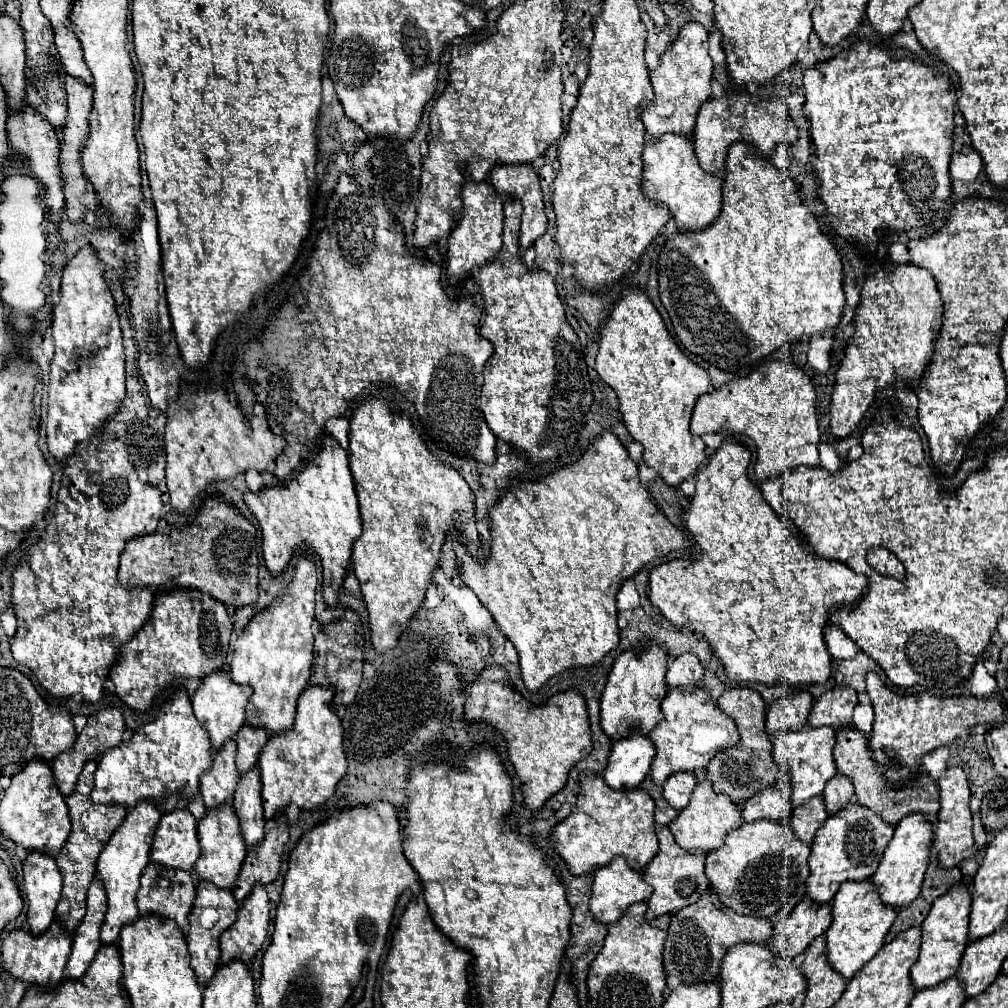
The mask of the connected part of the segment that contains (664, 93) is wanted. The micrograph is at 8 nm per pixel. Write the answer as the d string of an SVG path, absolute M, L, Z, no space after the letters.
M698 22L684 24L674 46L662 54L658 68L650 72L654 102L642 112L642 122L650 138L656 140L662 138L664 134L678 134L684 138L694 136L696 114L700 106L710 98L712 70L714 64L708 50L708 32Z

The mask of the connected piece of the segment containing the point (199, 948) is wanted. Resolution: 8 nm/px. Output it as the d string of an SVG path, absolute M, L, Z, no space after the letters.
M198 884L196 886L196 900L194 900L194 908L188 916L190 920L190 930L186 936L188 942L188 950L190 950L190 958L192 958L192 970L196 974L196 980L200 986L206 986L212 976L218 970L218 960L220 960L220 934L230 928L230 924L236 920L236 910L238 904L234 900L234 896L230 894L230 890L222 890L216 888L214 884Z

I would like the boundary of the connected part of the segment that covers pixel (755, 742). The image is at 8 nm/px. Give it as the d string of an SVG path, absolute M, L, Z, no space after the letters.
M732 688L732 690L724 690L724 694L718 698L718 708L736 722L740 732L740 742L732 748L718 752L710 760L706 768L706 780L712 784L714 792L726 794L730 800L734 800L734 804L742 806L754 794L762 792L764 788L770 788L776 782L776 774L778 774L778 764L772 758L772 742L764 728L766 704L762 696L750 688Z

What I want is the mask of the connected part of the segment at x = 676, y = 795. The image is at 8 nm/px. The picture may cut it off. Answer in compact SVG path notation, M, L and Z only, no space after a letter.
M678 772L664 784L664 798L672 808L682 810L684 806L688 806L694 788L696 788L696 776L688 772Z

